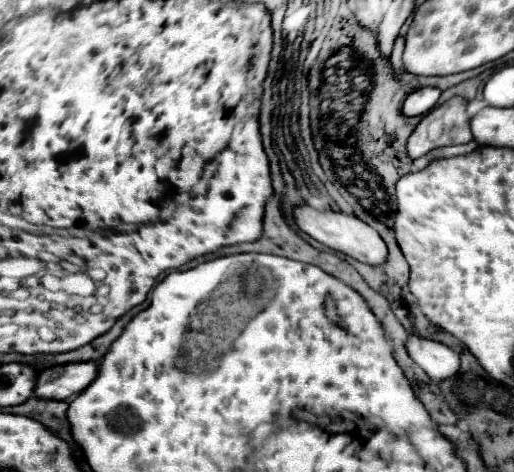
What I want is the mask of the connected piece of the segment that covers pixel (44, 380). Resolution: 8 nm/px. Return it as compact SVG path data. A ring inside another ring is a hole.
M72 362L42 370L36 382L36 396L52 400L70 400L96 378L98 362Z

